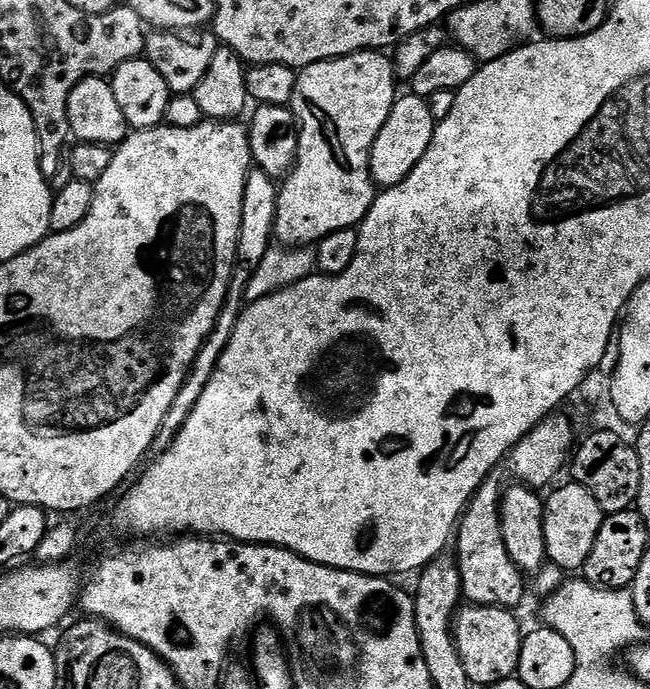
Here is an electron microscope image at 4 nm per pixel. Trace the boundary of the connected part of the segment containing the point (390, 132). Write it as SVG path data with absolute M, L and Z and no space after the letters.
M411 94L401 95L396 105L390 110L390 118L386 118L386 126L378 130L378 138L374 138L374 146L370 150L370 170L372 182L381 189L398 186L422 162L422 154L430 150L430 138L434 138L437 120L430 114L427 99Z

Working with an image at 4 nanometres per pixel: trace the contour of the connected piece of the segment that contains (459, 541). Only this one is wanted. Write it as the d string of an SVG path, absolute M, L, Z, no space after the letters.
M499 475L487 476L482 486L468 501L464 515L458 521L458 531L454 536L454 559L460 570L460 590L469 605L478 608L519 609L526 592L526 576L510 558L506 542L502 542L502 522L500 521L500 497L506 487Z

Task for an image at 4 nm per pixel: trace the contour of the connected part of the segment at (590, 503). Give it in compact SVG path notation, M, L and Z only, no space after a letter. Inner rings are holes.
M575 482L567 483L561 488L553 487L553 492L544 500L546 550L551 563L564 569L565 573L576 574L583 569L586 558L590 558L590 550L594 550L594 538L598 538L598 530L606 514L590 490Z

